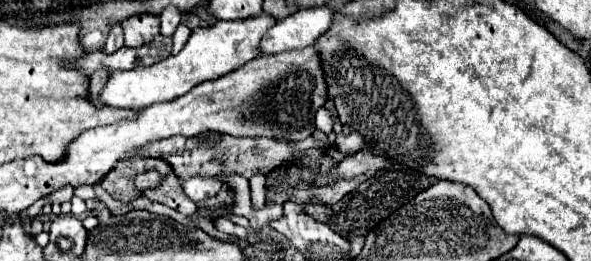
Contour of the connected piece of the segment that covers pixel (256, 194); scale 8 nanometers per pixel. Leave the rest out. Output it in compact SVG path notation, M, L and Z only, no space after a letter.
M255 175L249 179L251 189L251 200L254 208L261 209L266 204L266 186L259 186L259 177L265 180L264 175Z

